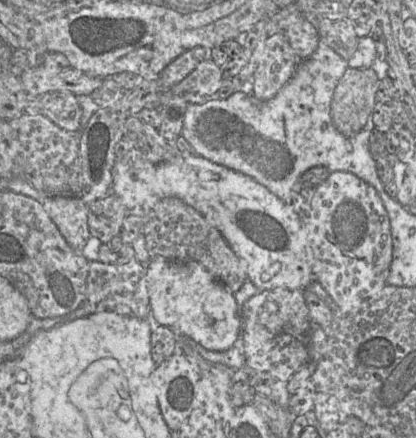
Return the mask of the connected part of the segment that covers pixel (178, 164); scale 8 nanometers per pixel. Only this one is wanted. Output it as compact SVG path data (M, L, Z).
M194 155L177 157L153 164L143 159L134 159L129 164L115 164L111 192L121 198L127 208L153 205L166 197L177 197L201 213L217 228L233 251L243 261L248 280L259 291L272 289L305 290L314 280L313 252L307 244L306 228L301 218L285 202L253 178Z

